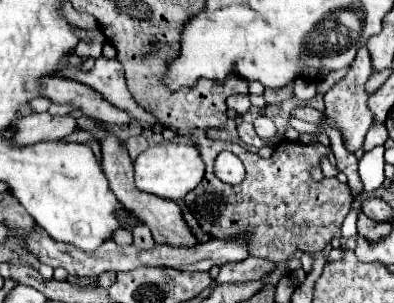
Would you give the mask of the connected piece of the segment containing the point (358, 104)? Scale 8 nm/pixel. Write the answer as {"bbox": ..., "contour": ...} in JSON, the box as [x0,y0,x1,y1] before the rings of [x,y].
{"bbox":[324,47,374,151],"contour":[[[360,47],[356,53],[356,59],[352,61],[352,67],[348,71],[348,75],[336,83],[326,95],[324,95],[324,103],[326,103],[326,115],[334,115],[338,127],[344,133],[344,145],[348,151],[356,151],[358,147],[362,147],[364,135],[372,125],[372,115],[370,115],[370,107],[366,105],[366,101],[370,99],[370,93],[366,91],[366,81],[370,79],[370,75],[374,73],[374,65],[370,59],[370,53],[366,47]]]}

